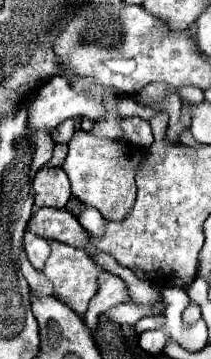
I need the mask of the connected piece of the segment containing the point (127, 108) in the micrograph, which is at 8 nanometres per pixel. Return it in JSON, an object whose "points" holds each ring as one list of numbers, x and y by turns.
{"points":[[119,97,119,101,117,101,117,113,119,113,121,117,139,115,139,117,143,117,143,119,151,119,157,111,147,109,147,107,141,107,133,97]]}

